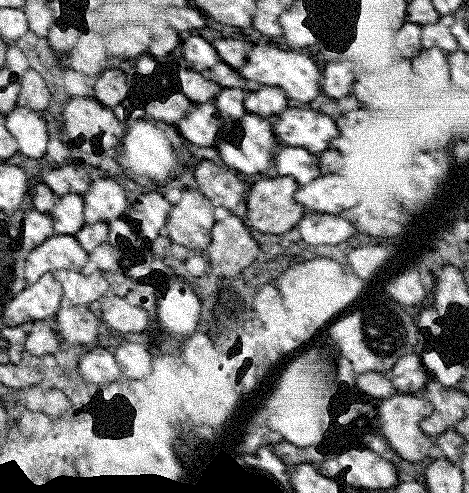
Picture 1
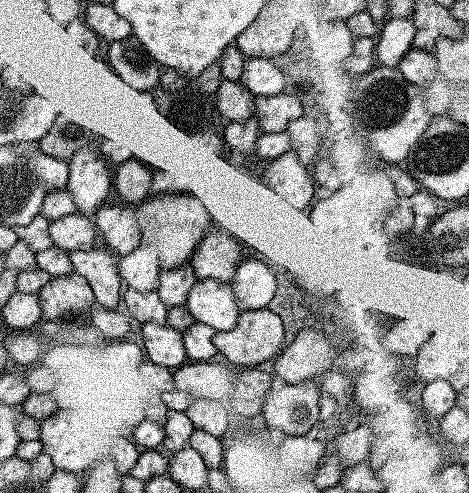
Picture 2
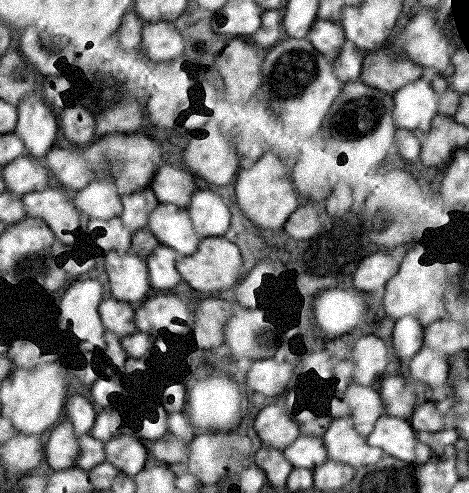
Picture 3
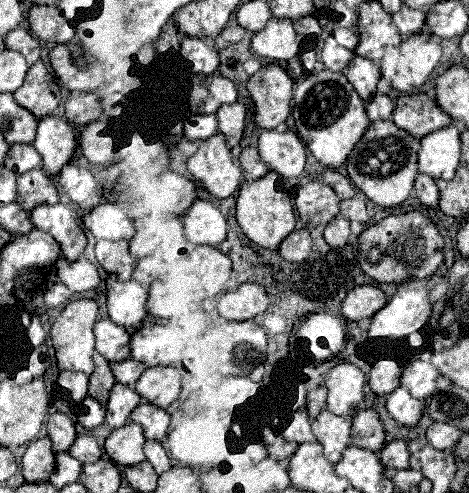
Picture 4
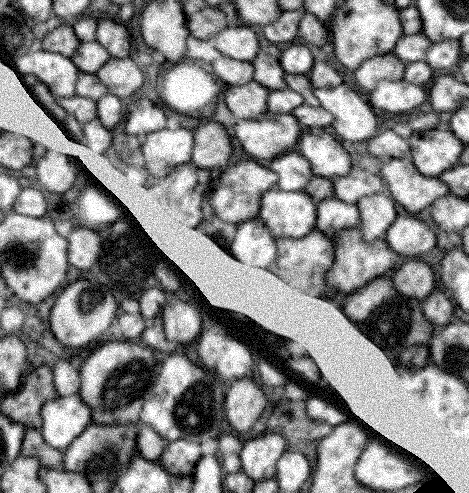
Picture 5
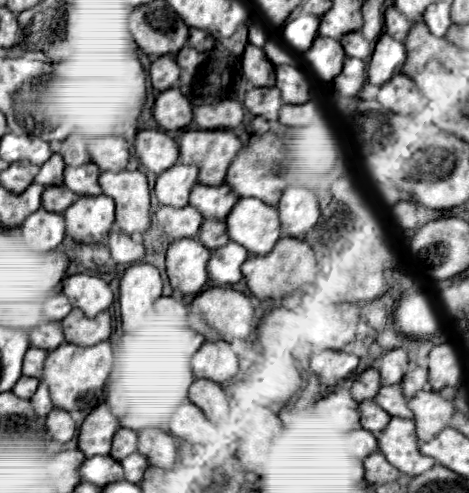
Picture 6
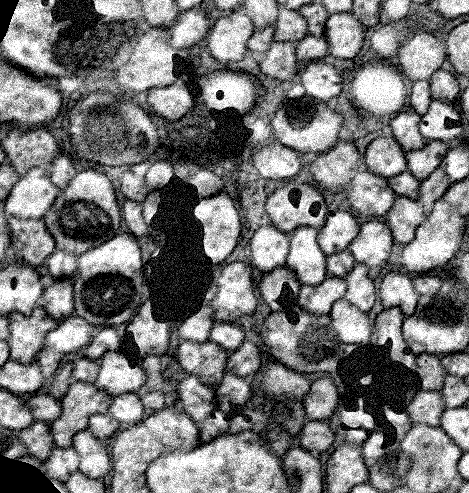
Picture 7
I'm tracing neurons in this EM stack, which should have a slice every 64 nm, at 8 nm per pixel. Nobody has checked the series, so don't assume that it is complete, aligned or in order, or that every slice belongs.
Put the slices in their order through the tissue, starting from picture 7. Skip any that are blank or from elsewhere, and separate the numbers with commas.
7, 4, 3, 2, 1, 5, 6

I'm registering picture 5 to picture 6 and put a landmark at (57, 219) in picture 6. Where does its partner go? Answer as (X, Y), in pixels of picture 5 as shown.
(465, 139)

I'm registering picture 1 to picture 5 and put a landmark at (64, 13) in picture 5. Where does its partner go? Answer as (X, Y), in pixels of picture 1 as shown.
(18, 209)

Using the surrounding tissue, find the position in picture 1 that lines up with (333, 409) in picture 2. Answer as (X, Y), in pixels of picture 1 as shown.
(177, 256)

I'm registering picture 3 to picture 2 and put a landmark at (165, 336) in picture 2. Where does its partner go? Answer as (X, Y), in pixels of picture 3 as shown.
(129, 263)

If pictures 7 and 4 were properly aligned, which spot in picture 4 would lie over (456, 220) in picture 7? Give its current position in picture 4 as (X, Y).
(63, 366)

